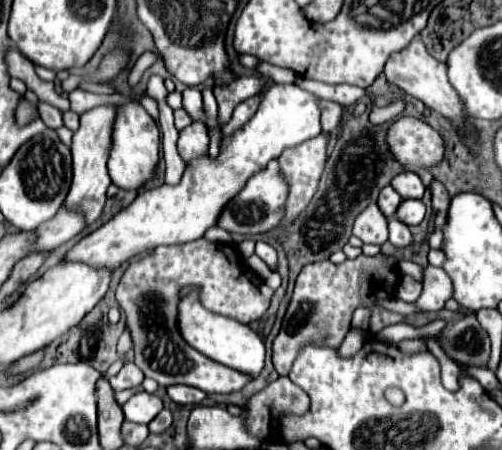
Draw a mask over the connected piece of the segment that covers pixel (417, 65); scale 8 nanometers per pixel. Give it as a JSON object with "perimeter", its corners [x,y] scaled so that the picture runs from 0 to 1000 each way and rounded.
{"perimeter":[[[825,84],[825,93],[817,93],[817,102],[809,102],[809,107],[785,116],[785,120],[773,129],[773,138],[769,138],[769,147],[765,147],[765,169],[769,169],[769,178],[773,178],[777,187],[793,191],[793,196],[805,200],[809,209],[817,209],[817,213],[825,213],[825,218],[833,218],[833,222],[841,222],[853,240],[861,240],[861,244],[869,244],[873,253],[880,253],[884,262],[900,267],[908,280],[916,280],[916,284],[924,289],[924,302],[936,307],[932,289],[924,284],[924,262],[928,262],[928,253],[924,253],[924,244],[920,244],[920,222],[912,218],[912,209],[904,204],[904,196],[900,196],[896,182],[892,182],[888,142],[865,133],[865,129],[849,116],[845,93],[841,93],[837,84]]]}

